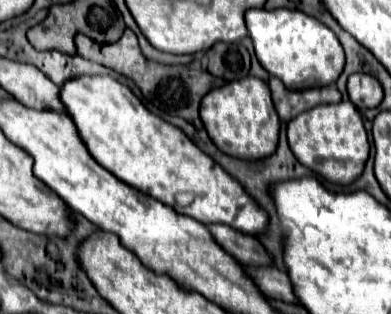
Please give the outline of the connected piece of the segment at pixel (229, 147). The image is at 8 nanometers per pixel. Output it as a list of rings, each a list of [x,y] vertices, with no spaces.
[[[247,76],[243,80],[227,82],[221,88],[213,88],[201,100],[201,120],[213,144],[227,156],[241,160],[259,160],[271,156],[277,148],[281,122],[271,102],[269,86],[255,76]]]

